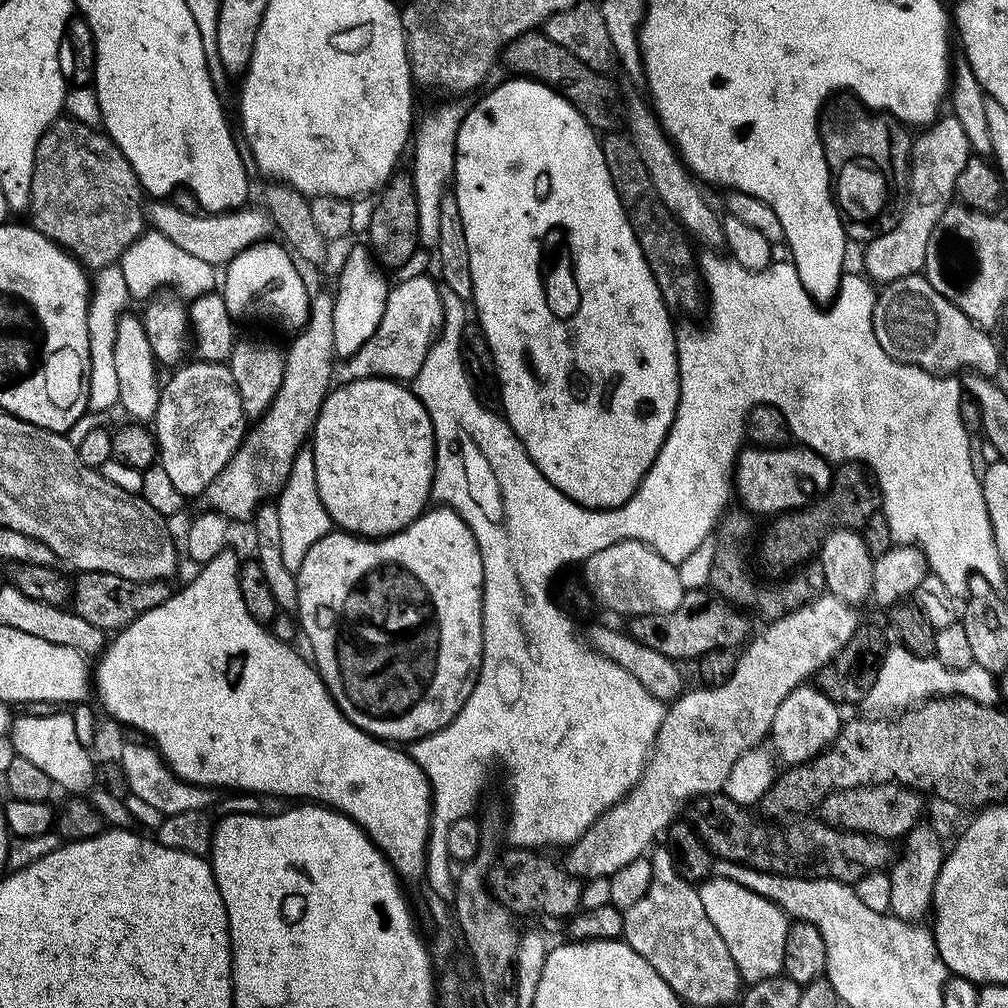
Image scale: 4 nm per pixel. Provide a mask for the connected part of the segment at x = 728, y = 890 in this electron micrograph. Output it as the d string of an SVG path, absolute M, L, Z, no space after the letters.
M709 878L699 885L698 891L702 906L710 922L718 930L722 942L730 950L730 958L734 958L741 977L745 981L755 982L781 975L784 943L790 927L790 920L784 909L756 892L749 892L734 878Z

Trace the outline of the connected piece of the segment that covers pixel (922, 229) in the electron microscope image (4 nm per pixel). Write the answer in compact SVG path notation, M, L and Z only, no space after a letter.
M941 115L921 132L924 133L920 137L917 135L912 142L908 191L896 225L889 232L883 232L882 235L867 241L865 247L868 249L864 252L863 271L873 281L880 280L881 285L923 273L926 246L930 246L930 234L934 234L938 218L942 218L949 204L953 203L958 174L962 174L973 155L972 147L968 145L966 138L966 130L962 130L962 122L958 122L956 116Z

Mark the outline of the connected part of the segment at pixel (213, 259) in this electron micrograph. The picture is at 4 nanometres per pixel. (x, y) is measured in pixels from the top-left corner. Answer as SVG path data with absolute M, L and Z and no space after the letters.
M160 198L153 199L146 208L147 223L151 225L155 231L160 232L166 238L170 238L170 242L174 242L174 246L178 246L178 250L186 250L186 254L190 260L206 262L213 266L226 266L235 256L242 254L250 246L267 241L269 237L271 237L268 235L274 232L274 225L271 218L269 218L267 211L260 206L257 206L257 208L245 206L231 212L201 214L199 211L196 211L197 213L187 212L186 209L179 208L176 204L168 203L172 202L165 202Z

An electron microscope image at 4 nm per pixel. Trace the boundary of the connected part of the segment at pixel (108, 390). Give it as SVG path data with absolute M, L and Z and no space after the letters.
M118 266L95 269L90 280L90 295L88 298L88 337L90 338L90 374L88 375L88 412L104 412L107 408L116 408L118 394L117 371L114 370L115 331L121 315L126 312L127 302L130 302L126 278L122 278L122 270Z

